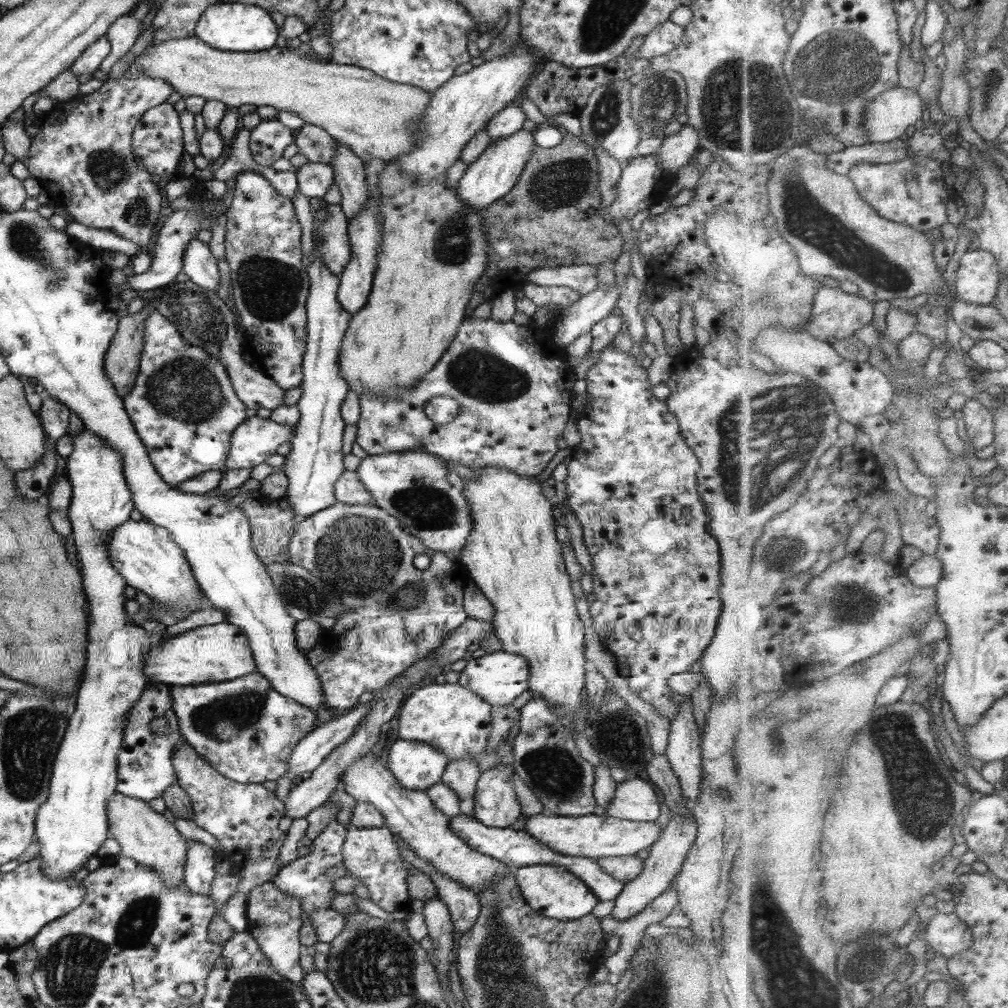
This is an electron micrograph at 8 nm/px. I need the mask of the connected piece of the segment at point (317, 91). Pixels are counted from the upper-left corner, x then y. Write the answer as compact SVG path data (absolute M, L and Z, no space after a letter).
M196 35L162 41L160 44L146 47L134 58L135 64L146 77L160 79L176 89L182 98L200 96L206 101L220 101L228 107L238 109L242 105L271 106L278 112L294 112L304 122L322 127L323 131L348 145L354 155L362 162L369 158L391 161L416 147L418 119L432 101L432 93L408 86L396 84L374 74L374 72L347 64L317 60L310 55L301 55L277 45L265 51L232 52L212 48Z

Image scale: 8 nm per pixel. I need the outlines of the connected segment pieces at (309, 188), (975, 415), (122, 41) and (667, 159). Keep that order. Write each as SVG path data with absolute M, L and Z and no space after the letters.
M309 161L297 168L297 190L310 199L322 199L332 184L335 183L334 167L328 163Z
M969 399L969 403L960 416L965 417L971 439L977 449L986 448L996 442L995 414L990 412L978 399Z
M133 13L117 18L105 34L111 44L111 53L101 62L98 73L107 74L134 46L135 40L141 34L142 21L137 20Z
M683 125L676 134L664 138L656 153L656 158L659 159L665 172L675 175L682 166L688 164L692 154L698 150L700 150L698 129L690 125Z

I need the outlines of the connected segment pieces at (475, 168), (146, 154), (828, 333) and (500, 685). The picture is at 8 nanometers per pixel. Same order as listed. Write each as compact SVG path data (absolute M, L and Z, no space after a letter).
M522 128L504 140L491 142L486 152L482 152L482 156L468 164L456 188L456 193L461 198L460 202L466 206L466 210L481 212L499 198L506 196L514 188L520 173L532 157L534 144L532 132Z
M164 102L142 115L139 125L132 133L132 152L142 159L148 172L159 174L168 182L184 177L178 172L178 165L184 153L183 131L180 127L179 113L174 105Z
M822 285L817 292L815 298L815 311L813 319L809 324L810 332L826 342L835 343L849 336L852 336L858 328L868 326L874 322L876 316L876 308L874 301L870 300L860 293L844 292L841 287L831 288L830 286Z
M508 651L486 653L484 656L469 660L466 667L460 671L457 684L468 688L476 696L484 698L494 707L512 704L523 692L529 690L529 664L523 656Z

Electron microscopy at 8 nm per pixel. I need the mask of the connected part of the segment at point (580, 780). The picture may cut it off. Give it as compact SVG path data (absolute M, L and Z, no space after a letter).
M542 694L532 696L525 706L519 710L519 718L516 730L512 736L513 770L541 800L544 808L551 810L554 815L582 816L594 814L596 802L593 795L595 779L595 767L585 760L576 748L572 733L560 723L558 716L550 711L548 701L542 698Z

